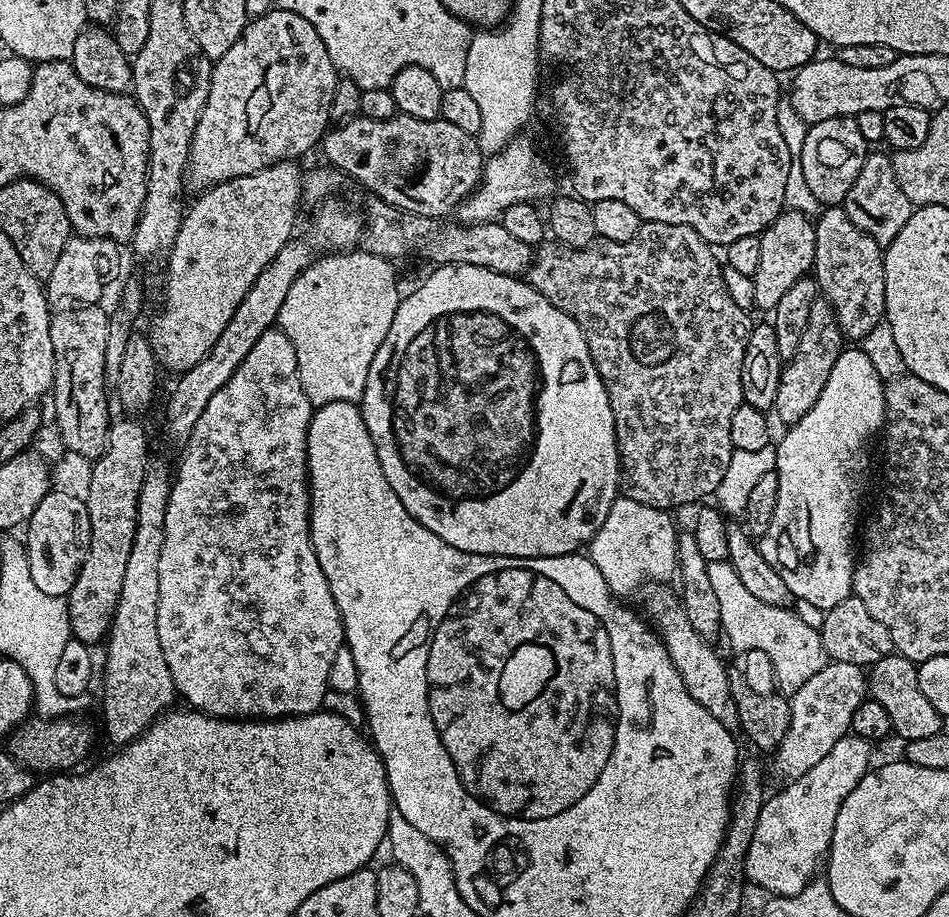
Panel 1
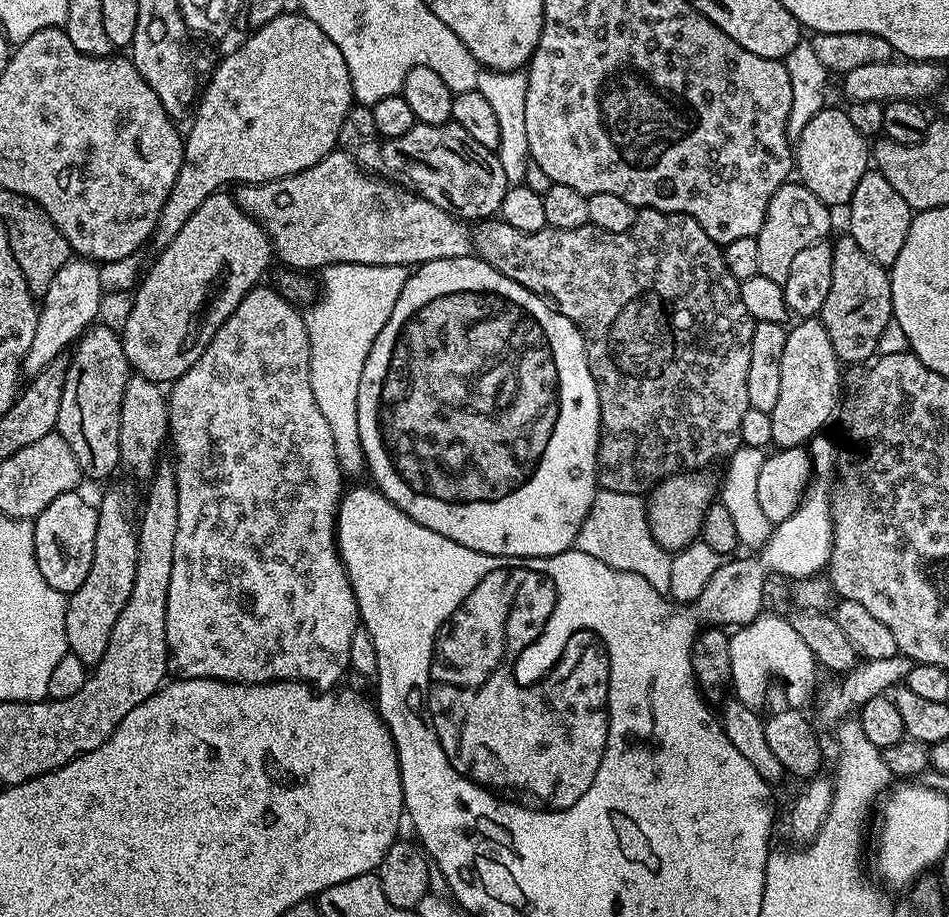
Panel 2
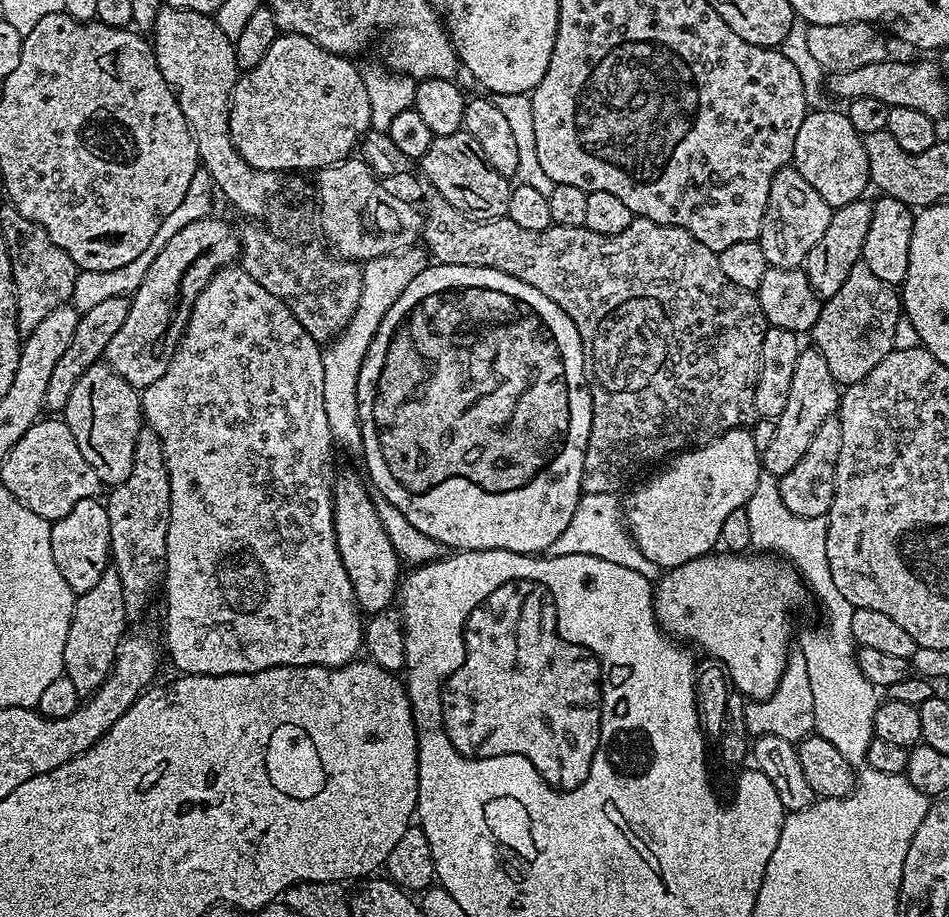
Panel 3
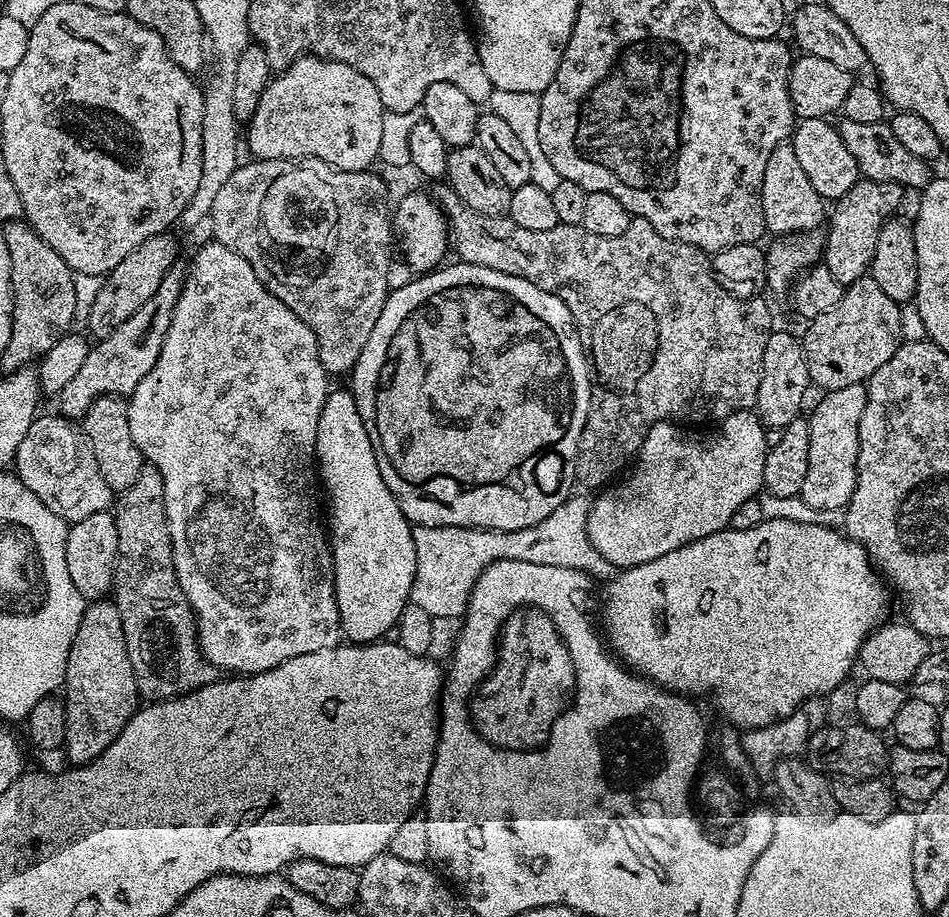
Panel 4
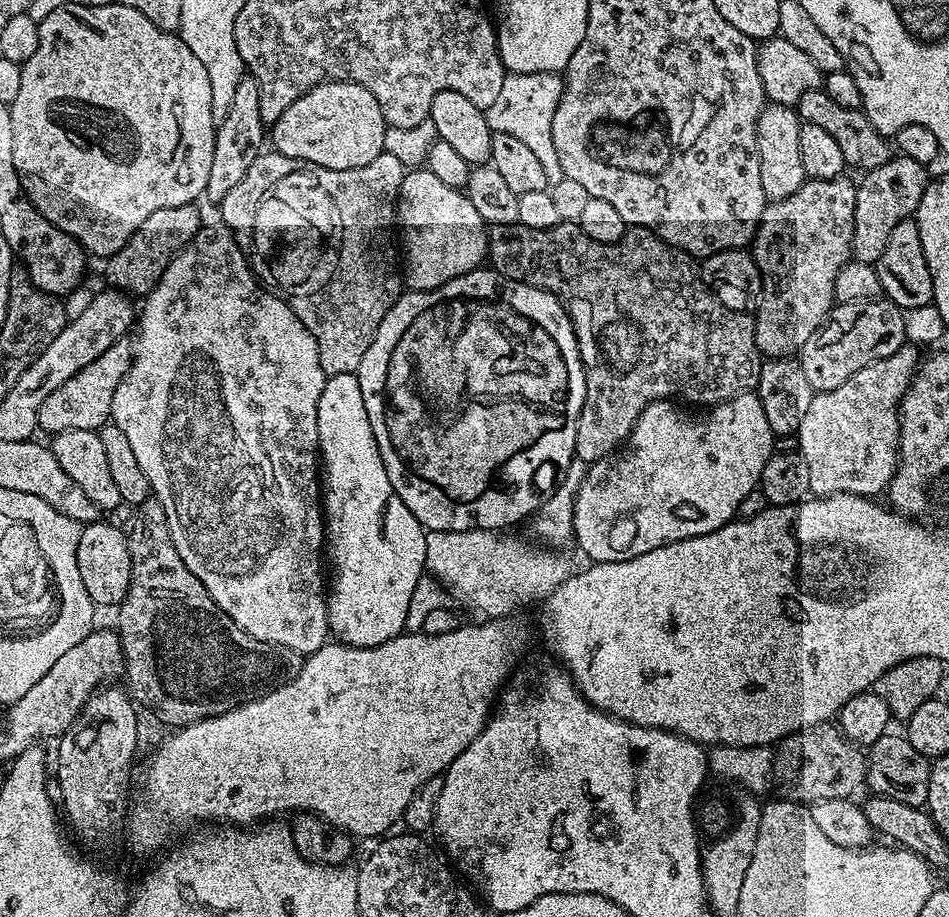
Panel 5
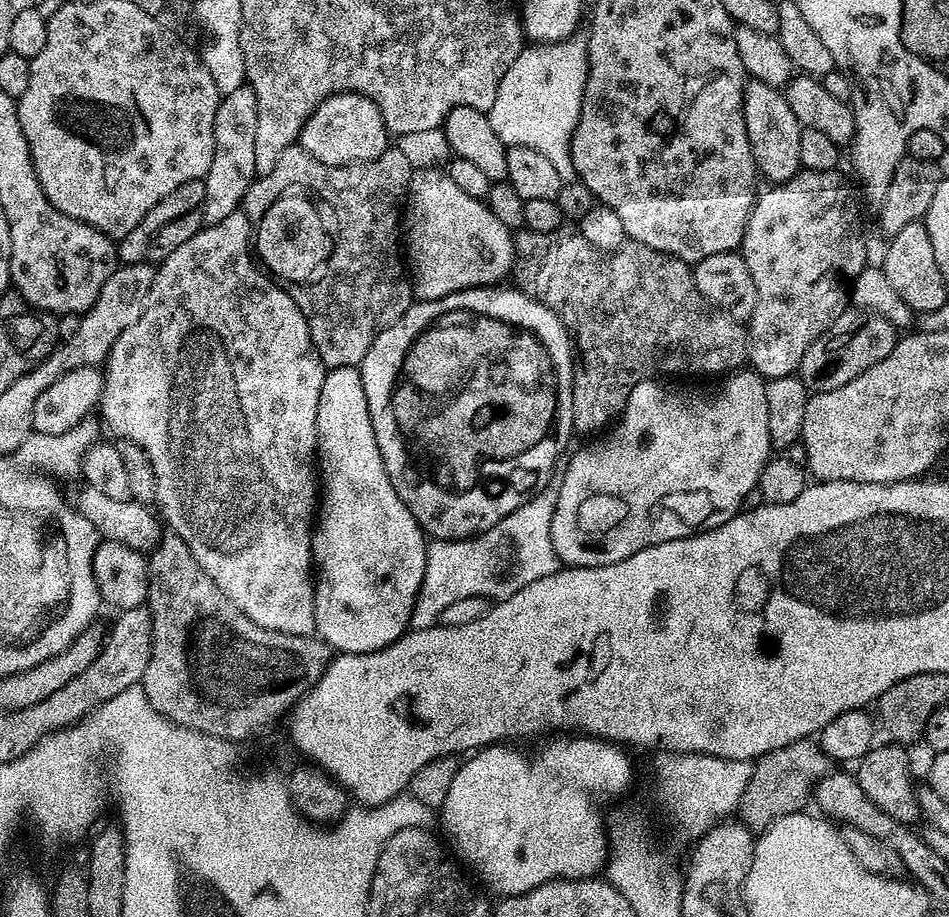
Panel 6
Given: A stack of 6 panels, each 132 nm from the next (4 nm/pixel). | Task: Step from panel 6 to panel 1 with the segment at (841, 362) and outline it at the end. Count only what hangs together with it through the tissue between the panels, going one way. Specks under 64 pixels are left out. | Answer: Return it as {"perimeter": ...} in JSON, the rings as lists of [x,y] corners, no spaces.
{"perimeter":[[[828,206],[815,217],[816,226],[816,262],[814,265],[814,279],[822,293],[823,299],[830,302],[836,311],[838,326],[845,337],[852,342],[863,341],[874,326],[884,320],[884,299],[886,298],[886,282],[884,281],[884,254],[882,246],[870,234],[858,230],[854,222],[844,213],[843,207]]]}

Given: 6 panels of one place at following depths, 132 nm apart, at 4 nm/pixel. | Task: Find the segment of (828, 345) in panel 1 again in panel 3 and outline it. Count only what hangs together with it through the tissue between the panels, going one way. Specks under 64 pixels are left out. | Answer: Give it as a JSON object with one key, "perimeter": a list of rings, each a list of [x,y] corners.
{"perimeter":[[[815,346],[805,347],[798,358],[798,366],[794,366],[786,410],[776,417],[774,438],[762,453],[763,471],[777,478],[790,474],[790,470],[794,470],[796,463],[802,459],[802,454],[806,454],[814,434],[818,434],[818,426],[822,426],[822,422],[826,422],[826,418],[839,409],[841,395],[836,379],[830,374],[830,366],[826,366],[826,358],[822,358]]]}

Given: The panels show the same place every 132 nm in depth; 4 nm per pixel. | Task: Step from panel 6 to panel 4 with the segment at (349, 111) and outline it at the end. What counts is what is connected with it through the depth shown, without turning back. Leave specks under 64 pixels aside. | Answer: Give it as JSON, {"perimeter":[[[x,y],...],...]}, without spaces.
{"perimeter":[[[302,54],[291,66],[277,71],[268,81],[266,90],[262,90],[262,98],[258,101],[258,108],[254,110],[251,120],[246,124],[246,148],[247,151],[249,148],[253,152],[251,155],[258,160],[299,160],[301,156],[309,156],[326,162],[330,167],[337,168],[339,172],[363,172],[371,169],[372,163],[377,163],[382,146],[382,118],[385,111],[384,103],[374,82],[370,82],[370,78],[366,78],[366,74],[358,74],[358,70],[354,66],[341,60],[323,60],[320,56]]]}

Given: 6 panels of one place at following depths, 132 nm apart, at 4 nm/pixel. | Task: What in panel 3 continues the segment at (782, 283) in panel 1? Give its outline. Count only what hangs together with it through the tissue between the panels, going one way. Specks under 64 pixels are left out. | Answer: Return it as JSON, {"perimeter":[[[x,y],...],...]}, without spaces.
{"perimeter":[[[794,166],[778,170],[778,174],[774,174],[774,182],[770,182],[770,198],[766,198],[766,214],[762,218],[759,238],[768,265],[774,268],[801,267],[810,250],[814,250],[818,238],[826,234],[833,211]]]}

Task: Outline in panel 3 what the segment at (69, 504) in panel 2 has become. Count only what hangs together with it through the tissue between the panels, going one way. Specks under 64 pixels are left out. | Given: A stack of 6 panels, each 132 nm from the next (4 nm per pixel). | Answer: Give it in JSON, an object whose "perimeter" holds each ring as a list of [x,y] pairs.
{"perimeter":[[[96,498],[83,500],[74,505],[74,510],[70,510],[70,514],[66,514],[60,520],[51,521],[51,526],[50,550],[54,550],[54,562],[58,565],[62,578],[66,578],[66,586],[70,586],[70,590],[77,594],[92,589],[97,584],[98,578],[102,578],[102,574],[110,566],[112,547],[107,507]]]}

